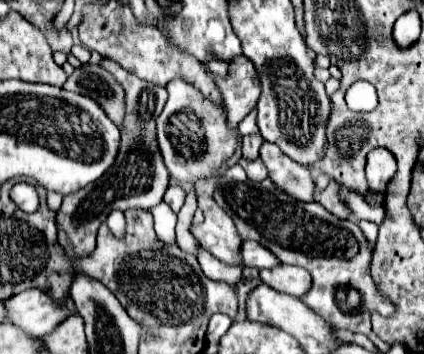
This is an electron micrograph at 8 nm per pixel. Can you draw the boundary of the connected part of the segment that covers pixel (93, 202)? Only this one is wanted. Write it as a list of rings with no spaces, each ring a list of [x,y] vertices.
[[[105,58],[101,66],[109,70],[125,88],[125,130],[121,132],[121,148],[115,164],[99,178],[99,186],[89,184],[83,190],[63,198],[61,208],[57,210],[57,240],[65,248],[65,254],[71,260],[89,256],[95,250],[95,236],[99,226],[105,222],[111,210],[125,212],[127,208],[153,208],[163,200],[163,194],[169,186],[169,172],[163,164],[157,140],[155,140],[155,120],[161,114],[167,102],[167,90],[163,86],[145,82],[135,74],[127,74],[117,62]]]

